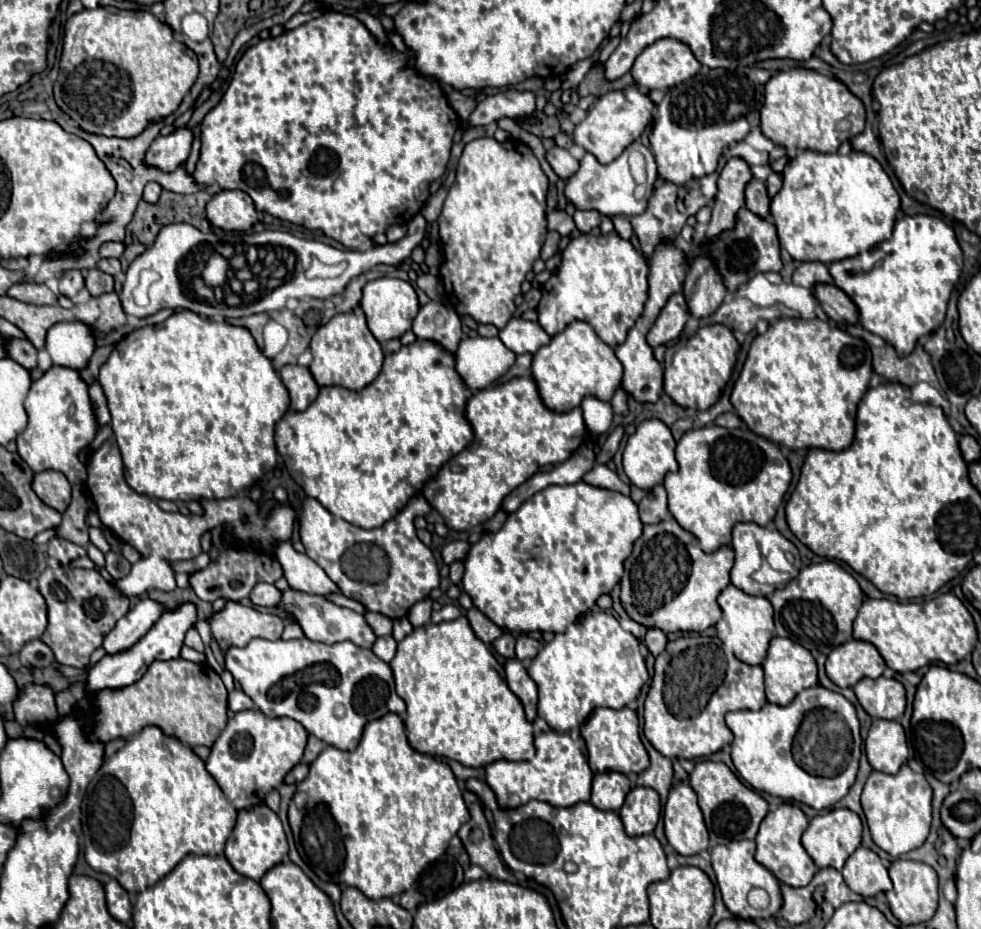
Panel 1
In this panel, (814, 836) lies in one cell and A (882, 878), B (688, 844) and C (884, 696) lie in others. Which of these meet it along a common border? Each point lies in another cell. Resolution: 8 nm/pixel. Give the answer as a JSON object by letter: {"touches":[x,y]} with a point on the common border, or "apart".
{"A":{"touches":[848,858]},"B":"apart","C":"apart"}

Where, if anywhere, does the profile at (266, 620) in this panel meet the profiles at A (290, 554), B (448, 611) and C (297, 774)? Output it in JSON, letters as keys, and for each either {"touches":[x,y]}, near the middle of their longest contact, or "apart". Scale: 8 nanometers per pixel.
{"A":"apart","B":"apart","C":"apart"}

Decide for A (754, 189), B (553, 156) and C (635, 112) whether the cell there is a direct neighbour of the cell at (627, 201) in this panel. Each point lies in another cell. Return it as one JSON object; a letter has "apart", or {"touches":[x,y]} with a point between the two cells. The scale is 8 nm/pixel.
{"A":"apart","B":{"touches":[577,170]},"C":{"touches":[611,160]}}

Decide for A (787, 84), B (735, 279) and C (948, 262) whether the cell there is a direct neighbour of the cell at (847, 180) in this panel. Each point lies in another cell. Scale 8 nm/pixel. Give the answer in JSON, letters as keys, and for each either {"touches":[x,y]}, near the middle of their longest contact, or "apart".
{"A":{"touches":[815,150]},"B":{"touches":[775,232]},"C":{"touches":[872,247]}}

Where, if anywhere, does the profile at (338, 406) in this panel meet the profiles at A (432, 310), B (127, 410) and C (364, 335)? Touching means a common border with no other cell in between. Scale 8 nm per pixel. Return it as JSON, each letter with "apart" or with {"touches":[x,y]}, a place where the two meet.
{"A":{"touches":[436,344]},"B":{"touches":[273,433]},"C":{"touches":[356,390]}}

